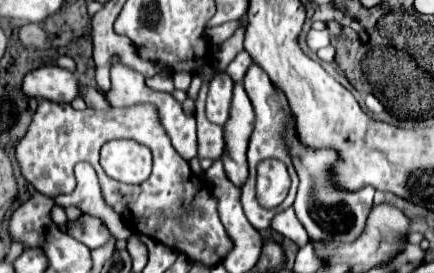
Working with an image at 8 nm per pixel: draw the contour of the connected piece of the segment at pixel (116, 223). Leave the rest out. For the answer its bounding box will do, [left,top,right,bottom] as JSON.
[56,162,132,240]

